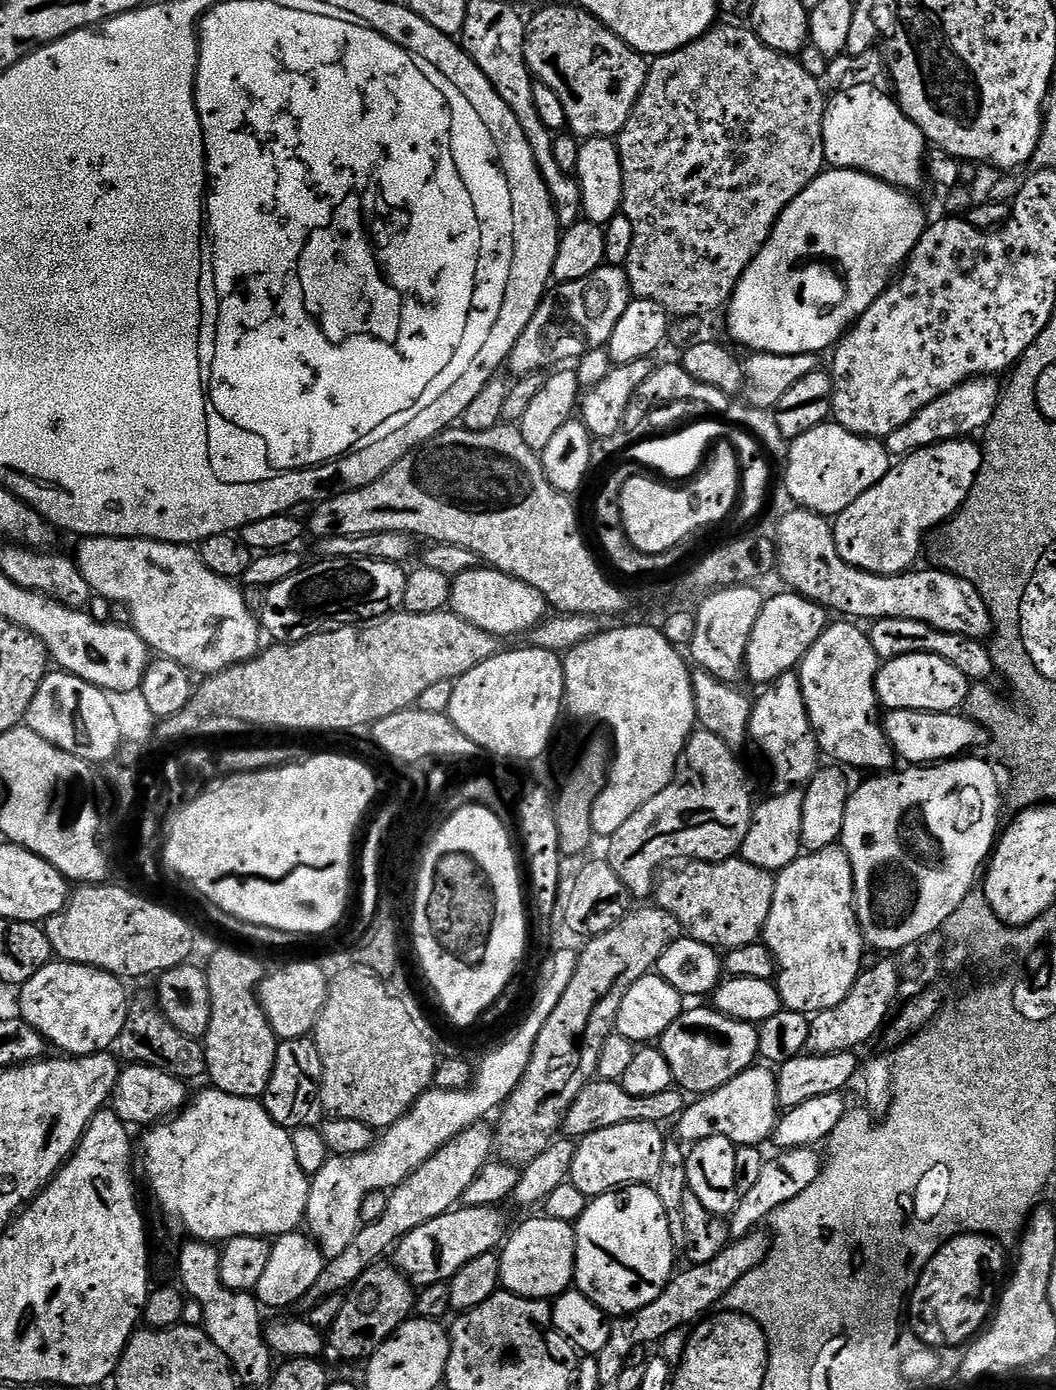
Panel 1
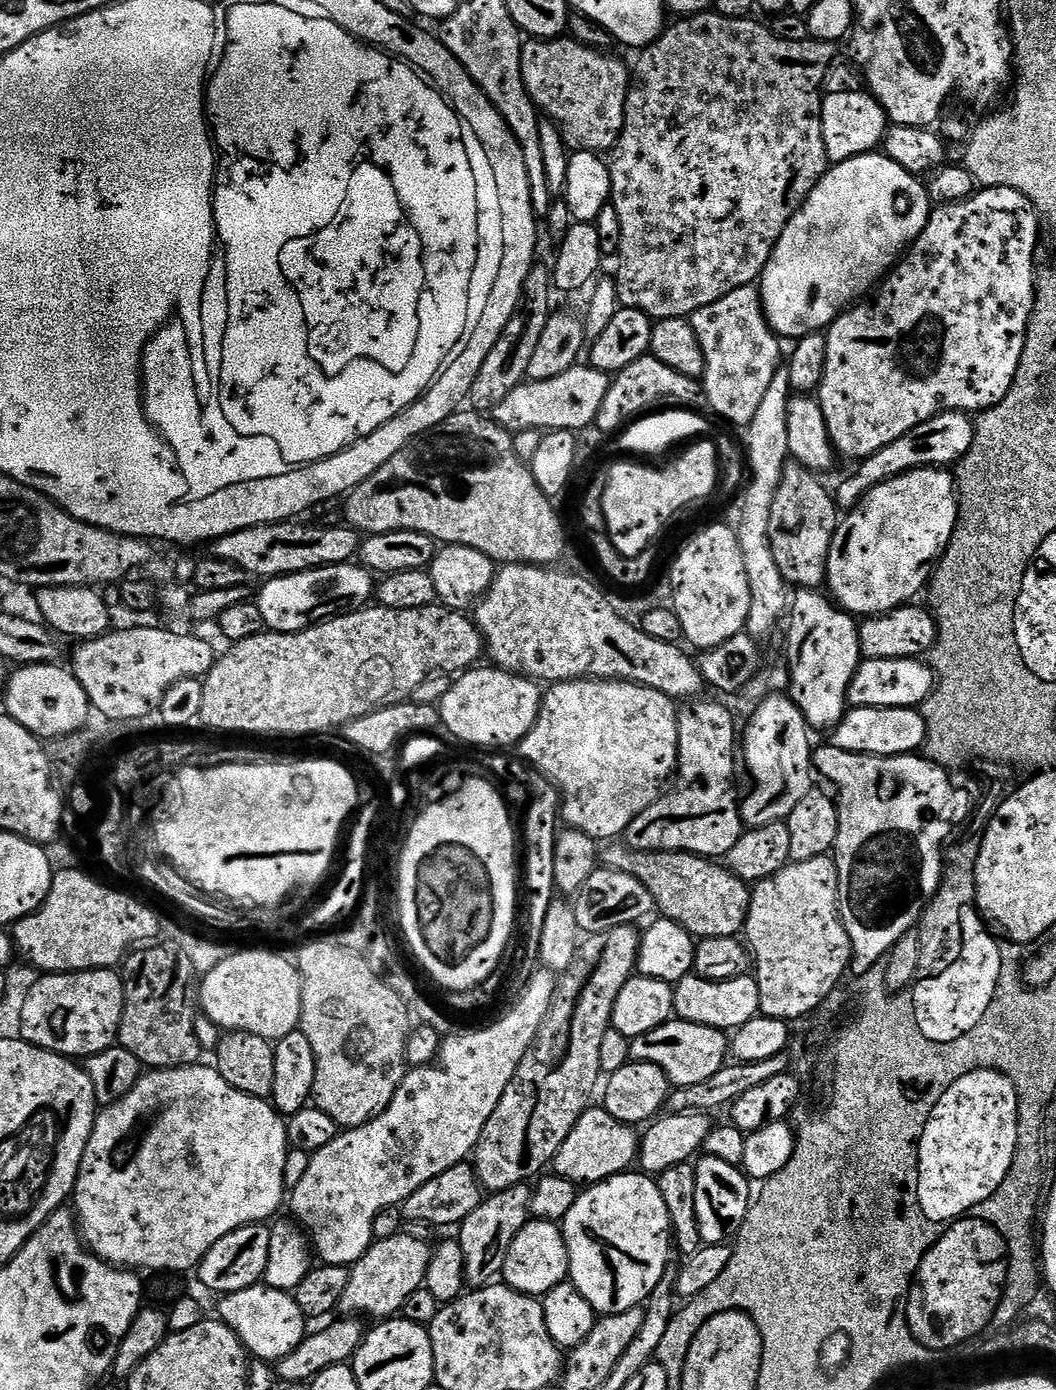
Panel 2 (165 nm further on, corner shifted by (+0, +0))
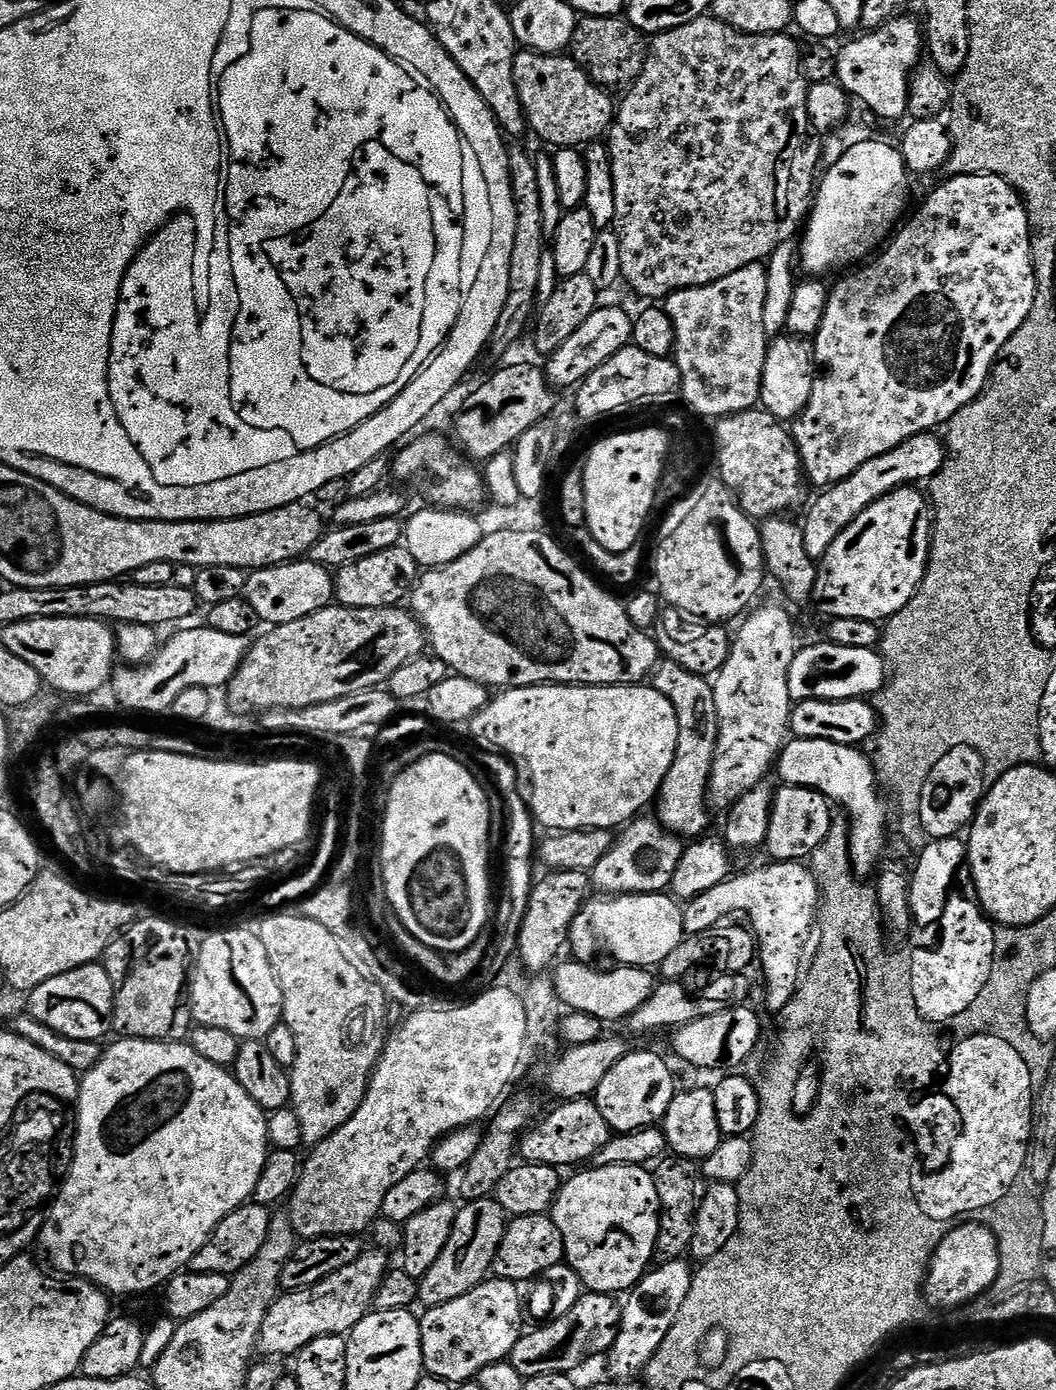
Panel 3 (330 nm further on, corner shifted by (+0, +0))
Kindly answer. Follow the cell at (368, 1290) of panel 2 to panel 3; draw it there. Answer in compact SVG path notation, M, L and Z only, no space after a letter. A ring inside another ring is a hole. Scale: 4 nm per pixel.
M364 1250L354 1262L350 1262L350 1266L342 1266L338 1274L330 1274L330 1278L312 1288L277 1296L262 1318L256 1352L264 1358L292 1358L307 1344L314 1342L314 1338L347 1337L354 1326L358 1326L358 1322L362 1322L362 1318L373 1311L376 1291L390 1271L388 1260L389 1257L379 1250Z

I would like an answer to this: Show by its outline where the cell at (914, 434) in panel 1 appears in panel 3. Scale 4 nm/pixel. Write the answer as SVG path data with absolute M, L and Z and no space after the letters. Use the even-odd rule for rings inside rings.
M919 432L914 438L894 446L894 450L878 454L878 458L870 458L870 462L858 466L858 470L854 470L850 478L823 489L819 493L820 497L812 505L807 505L808 513L802 519L806 554L819 562L826 550L830 550L830 542L834 542L834 538L838 538L838 534L842 534L842 530L846 530L846 526L850 526L850 522L854 522L854 518L862 514L862 510L866 510L875 500L881 500L896 488L916 486L931 480L938 474L938 470L942 470L945 459L945 441L941 437L939 440L932 432Z

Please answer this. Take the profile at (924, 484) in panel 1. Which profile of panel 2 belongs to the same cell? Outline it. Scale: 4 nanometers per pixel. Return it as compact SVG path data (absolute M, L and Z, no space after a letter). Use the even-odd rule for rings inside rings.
M943 467L914 468L870 489L832 532L826 577L831 599L856 618L882 616L915 601L954 534L959 509L953 473Z

